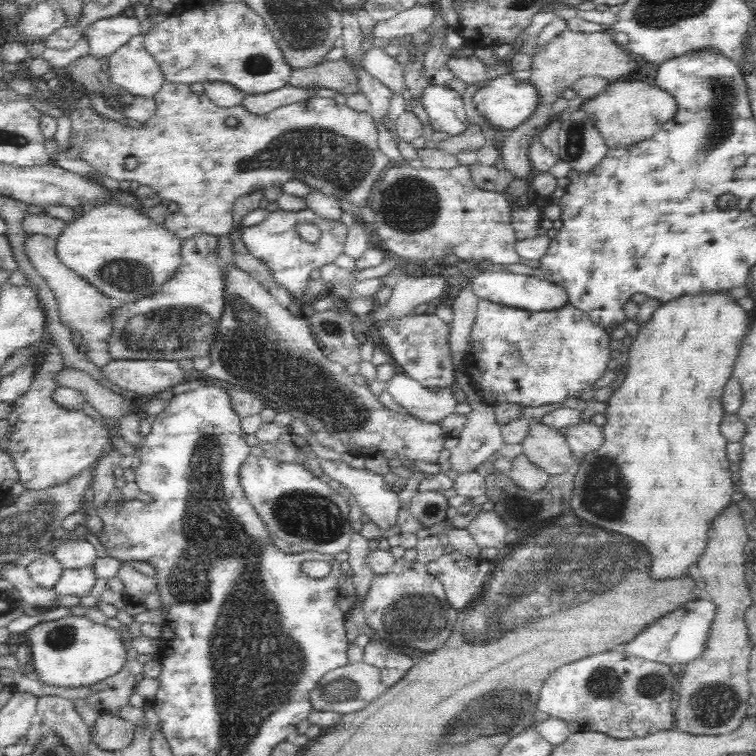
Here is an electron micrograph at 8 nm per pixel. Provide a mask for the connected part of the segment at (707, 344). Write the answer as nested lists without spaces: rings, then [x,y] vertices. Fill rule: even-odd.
[[[708,291],[705,293],[690,293],[679,296],[674,300],[663,302],[650,316],[648,322],[640,329],[633,342],[628,347],[627,373],[620,386],[607,400],[606,423],[602,426],[604,445],[594,452],[589,452],[575,474],[574,495],[572,496],[572,514],[586,522],[612,532],[626,534],[640,544],[644,544],[652,554],[652,576],[656,578],[674,578],[684,576],[692,562],[698,560],[706,546],[706,532],[712,520],[722,512],[722,508],[732,503],[732,495],[737,487],[732,482],[729,471],[731,463],[727,458],[727,445],[729,444],[721,434],[722,418],[726,415],[722,408],[722,394],[730,377],[733,376],[733,366],[743,343],[748,328],[747,311],[736,301],[738,293],[735,291]]]

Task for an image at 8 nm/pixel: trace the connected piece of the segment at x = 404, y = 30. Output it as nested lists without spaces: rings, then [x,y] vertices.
[[[418,4],[405,12],[396,14],[390,20],[378,22],[372,30],[374,30],[374,37],[378,39],[401,39],[430,29],[436,16],[437,12],[435,12],[433,6],[430,6],[430,4],[425,6]]]

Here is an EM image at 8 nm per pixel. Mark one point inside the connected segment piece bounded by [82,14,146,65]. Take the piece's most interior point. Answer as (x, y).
(105, 37)

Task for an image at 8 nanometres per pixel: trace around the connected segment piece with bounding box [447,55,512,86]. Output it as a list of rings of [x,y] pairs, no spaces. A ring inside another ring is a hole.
[[[475,55],[463,58],[452,56],[447,60],[447,67],[456,80],[462,80],[468,86],[472,86],[472,84],[482,85],[482,81],[492,80],[500,75],[512,72],[507,63],[501,61],[496,68],[487,68]]]

